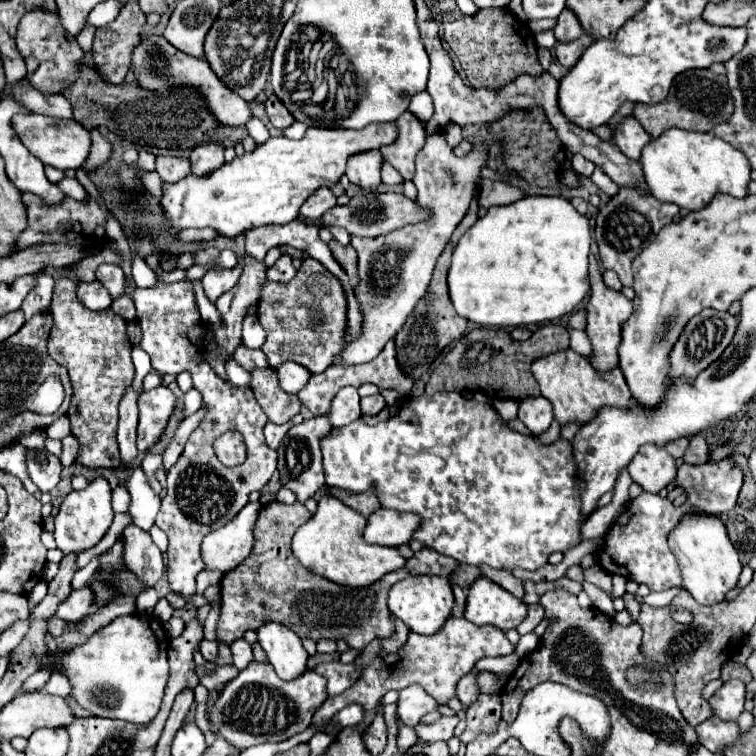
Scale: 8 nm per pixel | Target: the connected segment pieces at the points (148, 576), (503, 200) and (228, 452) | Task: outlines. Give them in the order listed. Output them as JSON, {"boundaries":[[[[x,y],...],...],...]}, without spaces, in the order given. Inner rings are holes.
{"boundaries":[[[[129,524],[123,530],[123,560],[125,566],[141,580],[147,588],[153,588],[163,576],[163,554],[151,540],[149,532]]],[[[483,180],[481,182],[481,190],[479,190],[479,206],[483,208],[491,208],[491,206],[507,206],[513,204],[517,200],[525,198],[525,192],[517,186],[505,184],[505,182],[491,182],[491,180]]],[[[225,432],[213,442],[217,458],[225,466],[237,466],[245,462],[245,442],[239,432]]]]}

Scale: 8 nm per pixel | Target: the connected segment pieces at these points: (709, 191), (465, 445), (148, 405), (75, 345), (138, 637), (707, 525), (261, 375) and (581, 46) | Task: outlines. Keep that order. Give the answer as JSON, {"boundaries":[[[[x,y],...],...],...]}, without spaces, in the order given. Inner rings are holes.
{"boundaries":[[[[671,128],[669,132],[663,132],[661,138],[651,140],[645,146],[639,162],[651,194],[657,200],[673,202],[691,212],[705,208],[719,192],[735,198],[745,198],[749,194],[747,186],[751,180],[751,164],[747,156],[711,132],[701,134]]],[[[437,392],[433,396],[419,396],[409,398],[399,414],[395,418],[389,418],[381,424],[369,426],[361,418],[331,430],[325,440],[321,440],[321,452],[323,452],[323,468],[325,468],[325,484],[329,488],[345,488],[351,492],[365,492],[369,488],[377,490],[379,502],[383,508],[393,508],[399,512],[415,512],[423,518],[421,528],[415,532],[413,540],[423,542],[425,546],[437,550],[439,554],[451,556],[457,562],[463,564],[489,564],[499,570],[511,570],[511,568],[525,568],[525,570],[537,570],[547,564],[547,558],[551,552],[567,552],[569,548],[579,544],[579,532],[581,532],[581,500],[577,500],[577,476],[573,476],[573,452],[571,444],[565,440],[557,440],[551,446],[537,444],[535,436],[523,436],[519,432],[509,430],[509,426],[495,414],[493,406],[487,402],[477,402],[475,398],[465,398],[459,392]]],[[[159,386],[153,390],[141,392],[141,396],[139,396],[139,426],[137,426],[139,452],[145,452],[153,444],[157,444],[173,408],[175,408],[175,396],[167,386]]],[[[61,276],[53,290],[53,328],[49,334],[49,356],[65,366],[73,382],[73,398],[67,410],[71,434],[79,442],[77,462],[89,468],[117,468],[121,464],[117,448],[117,406],[125,388],[135,378],[131,362],[131,342],[125,320],[111,308],[93,312],[77,298],[77,282]]],[[[119,616],[91,636],[83,646],[67,652],[65,656],[57,654],[55,660],[57,670],[71,680],[73,698],[93,716],[147,726],[161,708],[163,690],[169,678],[167,648],[169,638],[155,616]],[[59,662],[65,662],[65,668],[61,668]],[[99,696],[109,698],[111,702],[101,704]]],[[[685,516],[685,520],[681,520],[681,524],[669,534],[669,546],[683,572],[683,586],[699,604],[719,604],[725,600],[727,592],[737,586],[743,566],[723,522],[717,516]]],[[[273,368],[253,370],[251,372],[251,388],[261,404],[267,418],[275,424],[289,422],[295,414],[299,414],[301,402],[295,394],[287,394],[277,380],[277,372]]],[[[581,36],[579,40],[575,40],[573,44],[555,44],[555,50],[557,50],[557,60],[561,66],[565,66],[567,70],[571,70],[577,60],[581,58],[583,50],[589,48],[593,44],[593,38],[591,36]]]]}

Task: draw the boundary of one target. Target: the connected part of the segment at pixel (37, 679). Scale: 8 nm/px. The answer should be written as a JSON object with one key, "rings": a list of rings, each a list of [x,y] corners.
{"rings":[[[37,670],[33,676],[29,676],[29,680],[25,680],[21,692],[35,692],[35,690],[41,690],[41,688],[47,684],[49,676],[51,676],[49,670]]]}

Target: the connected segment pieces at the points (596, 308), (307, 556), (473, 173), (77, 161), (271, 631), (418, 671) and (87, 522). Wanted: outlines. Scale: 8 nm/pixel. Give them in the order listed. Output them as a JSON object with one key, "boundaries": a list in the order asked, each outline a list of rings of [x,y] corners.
{"boundaries":[[[[591,254],[591,264],[589,264],[589,276],[591,276],[591,300],[587,306],[587,334],[591,338],[593,344],[593,358],[591,358],[591,366],[597,372],[609,372],[619,368],[619,344],[621,344],[621,324],[629,320],[629,316],[633,314],[633,304],[615,290],[609,290],[603,280],[601,280],[601,270],[599,270],[599,260],[597,256]]],[[[323,494],[313,518],[297,528],[293,536],[293,554],[305,568],[317,572],[319,576],[325,576],[327,580],[333,580],[335,584],[349,588],[369,586],[387,572],[399,570],[405,564],[405,558],[397,552],[397,548],[367,544],[363,538],[365,526],[365,516],[361,516],[335,496]]],[[[441,134],[427,136],[425,146],[417,154],[417,172],[413,184],[419,190],[417,204],[421,208],[429,208],[431,214],[419,224],[407,224],[377,238],[351,238],[351,246],[359,254],[361,282],[355,288],[355,296],[363,312],[363,334],[341,354],[337,354],[333,364],[371,362],[383,350],[385,342],[399,332],[407,316],[417,306],[417,300],[425,296],[435,262],[449,242],[455,226],[467,212],[483,166],[487,166],[487,148],[483,144],[473,144],[469,154],[457,158]]],[[[17,114],[13,118],[13,128],[21,136],[23,144],[37,156],[43,164],[49,164],[57,170],[77,170],[89,156],[91,148],[91,136],[85,126],[79,122],[67,122],[67,120],[53,120],[51,116],[37,116],[37,114]]],[[[263,624],[257,634],[269,664],[281,680],[295,680],[307,672],[309,654],[295,632],[283,624]]],[[[449,618],[445,622],[445,628],[437,632],[437,636],[417,636],[409,634],[407,644],[399,650],[399,654],[387,654],[379,640],[373,640],[371,644],[365,646],[365,652],[357,658],[357,664],[363,666],[363,674],[359,684],[349,690],[345,690],[339,696],[327,698],[327,702],[315,712],[313,724],[329,720],[335,712],[349,704],[365,704],[365,708],[375,708],[377,702],[383,698],[385,692],[393,688],[407,688],[409,684],[419,682],[425,692],[437,702],[437,704],[447,704],[451,696],[455,696],[455,686],[457,680],[465,674],[469,674],[475,668],[475,662],[487,656],[507,656],[515,648],[507,640],[505,632],[497,632],[497,628],[477,628],[475,624],[469,624],[465,618]]],[[[97,478],[93,480],[85,490],[71,492],[63,504],[59,514],[55,516],[55,540],[57,548],[63,550],[63,554],[81,554],[89,548],[93,548],[109,530],[113,522],[113,508],[111,508],[111,488],[107,480]]]]}

